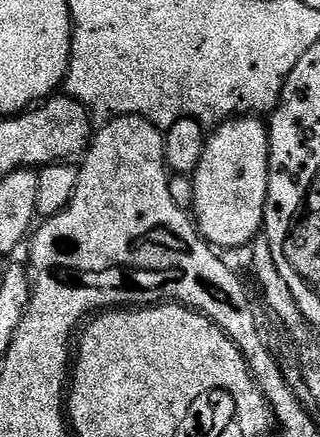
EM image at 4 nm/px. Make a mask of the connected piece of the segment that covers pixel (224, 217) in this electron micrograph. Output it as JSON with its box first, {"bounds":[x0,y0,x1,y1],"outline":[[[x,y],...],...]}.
{"bounds":[192,114,270,248],"outline":[[[253,114],[239,115],[218,124],[207,134],[200,165],[192,173],[192,218],[199,235],[215,248],[250,245],[266,221],[270,176],[270,129]]]}

